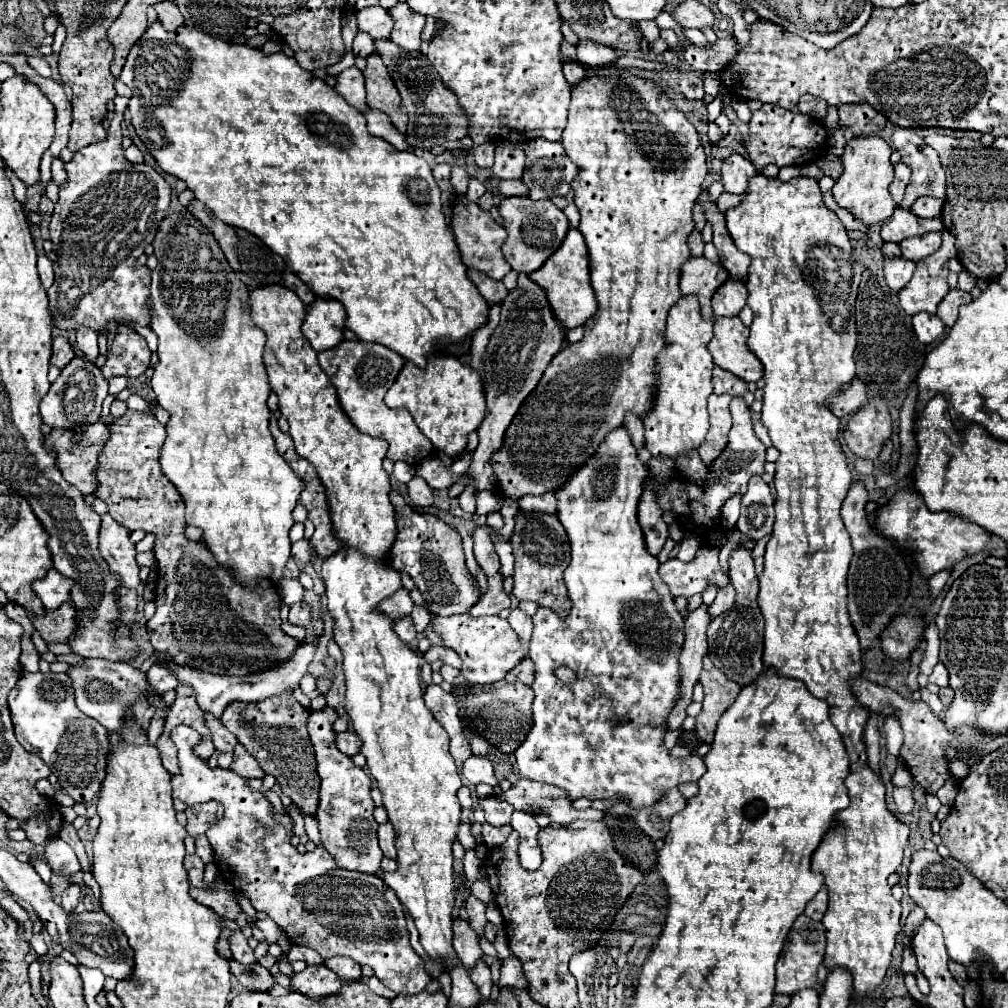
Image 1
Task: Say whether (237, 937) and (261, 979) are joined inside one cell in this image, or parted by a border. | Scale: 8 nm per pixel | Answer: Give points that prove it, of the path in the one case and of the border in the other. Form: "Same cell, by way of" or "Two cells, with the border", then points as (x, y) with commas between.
Two cells, with the border (232, 959), (236, 960), (237, 962), (240, 962), (242, 965), (245, 966), (250, 966), (251, 964), (254, 964), (256, 962)

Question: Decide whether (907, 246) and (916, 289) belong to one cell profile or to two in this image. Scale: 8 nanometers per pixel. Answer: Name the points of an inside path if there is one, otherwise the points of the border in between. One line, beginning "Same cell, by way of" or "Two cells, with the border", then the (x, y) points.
Two cells, with the border (916, 263), (923, 260), (923, 258), (930, 256), (931, 254), (933, 254), (933, 252), (939, 250), (942, 244), (943, 232)

